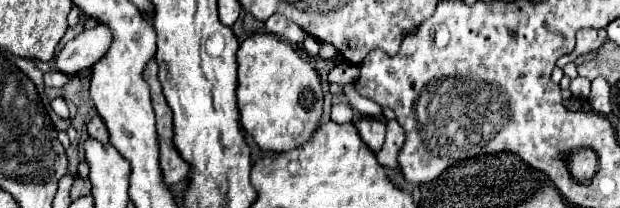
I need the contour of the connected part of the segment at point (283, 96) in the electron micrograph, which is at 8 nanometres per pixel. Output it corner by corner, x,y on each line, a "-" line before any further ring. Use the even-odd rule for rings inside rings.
266,32
248,36
236,52
236,62
238,62
236,94
238,94
240,122
242,122
242,128
254,138
258,148
266,152
286,152
304,144
318,128
318,122
322,116
324,94
322,94
318,72
308,62
304,62
288,42

